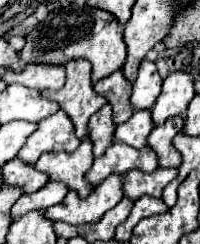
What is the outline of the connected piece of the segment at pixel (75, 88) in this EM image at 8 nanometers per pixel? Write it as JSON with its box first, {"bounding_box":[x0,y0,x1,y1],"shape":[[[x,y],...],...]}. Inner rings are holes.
{"bounding_box":[44,58,108,136],"shape":[[[84,58],[70,60],[66,64],[66,84],[58,92],[46,92],[44,96],[56,100],[64,112],[68,112],[74,122],[76,136],[88,134],[88,120],[98,112],[108,100],[94,92],[92,86],[92,64]]]}

